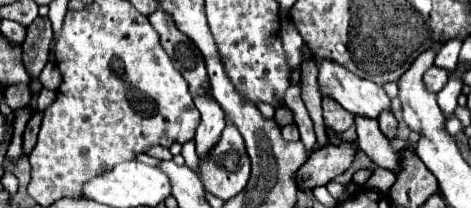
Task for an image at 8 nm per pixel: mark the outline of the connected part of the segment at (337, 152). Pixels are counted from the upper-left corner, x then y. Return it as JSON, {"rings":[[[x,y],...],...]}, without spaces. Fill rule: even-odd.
{"rings":[[[341,143],[339,147],[327,145],[313,151],[295,175],[299,189],[315,189],[319,185],[327,185],[351,165],[353,155],[353,143]]]}

